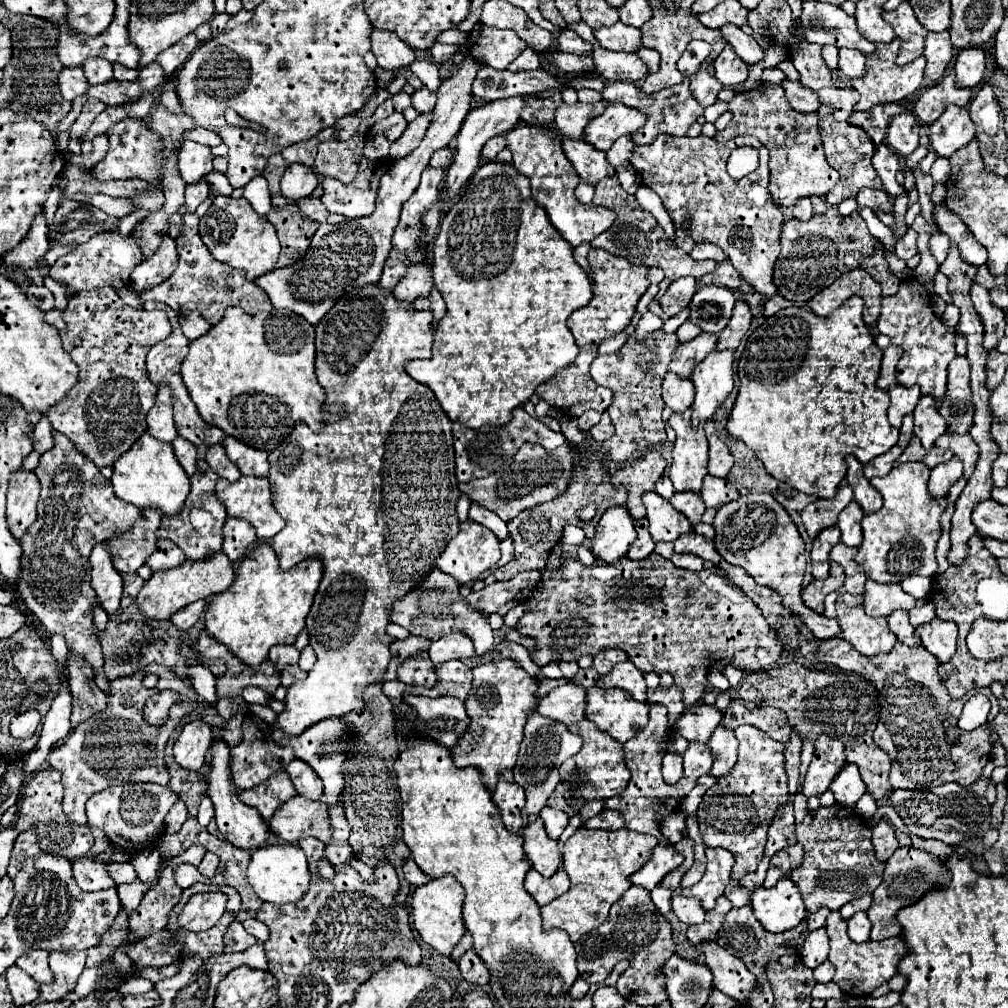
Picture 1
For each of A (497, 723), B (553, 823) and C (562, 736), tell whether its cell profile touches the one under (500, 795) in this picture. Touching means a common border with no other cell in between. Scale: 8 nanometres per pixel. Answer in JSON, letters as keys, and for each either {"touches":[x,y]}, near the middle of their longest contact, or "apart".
{"A":{"touches":[504,780]},"B":"apart","C":{"touches":[524,792]}}

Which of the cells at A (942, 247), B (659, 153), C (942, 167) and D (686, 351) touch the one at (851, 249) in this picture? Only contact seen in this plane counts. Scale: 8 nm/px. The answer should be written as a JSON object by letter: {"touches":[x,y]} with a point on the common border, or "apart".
{"A":"apart","B":{"touches":[776,259]},"C":"apart","D":"apart"}

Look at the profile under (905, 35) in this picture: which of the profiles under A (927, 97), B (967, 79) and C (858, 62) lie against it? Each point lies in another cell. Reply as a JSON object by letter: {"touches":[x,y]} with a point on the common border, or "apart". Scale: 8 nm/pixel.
{"A":"apart","B":"apart","C":"apart"}

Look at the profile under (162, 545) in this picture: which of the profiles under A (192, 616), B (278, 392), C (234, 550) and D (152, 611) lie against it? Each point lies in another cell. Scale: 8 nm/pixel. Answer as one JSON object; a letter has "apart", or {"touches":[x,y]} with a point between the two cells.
{"A":"apart","B":"apart","C":"apart","D":{"touches":[171,568]}}

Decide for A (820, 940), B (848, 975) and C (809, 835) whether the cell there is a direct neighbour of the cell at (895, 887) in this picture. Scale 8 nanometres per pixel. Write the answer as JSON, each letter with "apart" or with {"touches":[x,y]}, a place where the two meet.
{"A":"apart","B":{"touches":[885,938]},"C":{"touches":[881,879]}}

